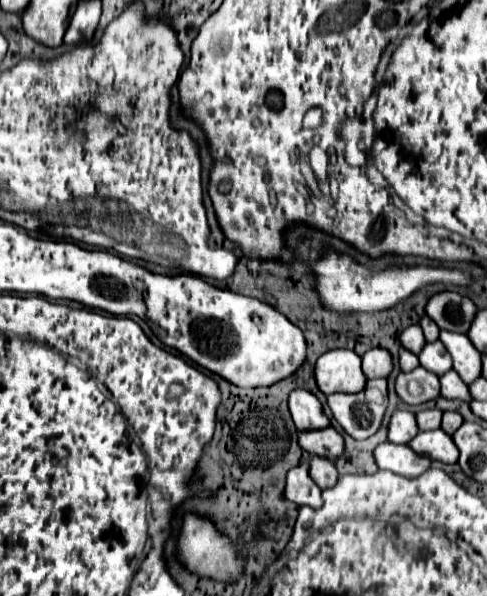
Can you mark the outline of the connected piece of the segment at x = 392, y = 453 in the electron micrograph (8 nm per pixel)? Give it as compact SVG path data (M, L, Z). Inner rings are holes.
M389 441L375 449L375 461L379 469L387 469L403 477L417 477L431 467L431 459L417 455L409 445L395 445Z

